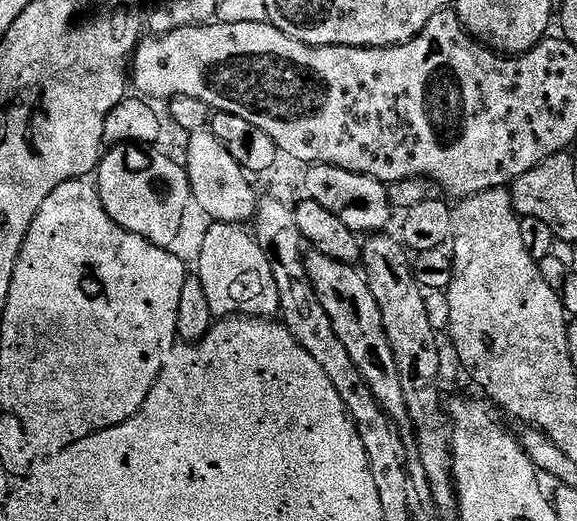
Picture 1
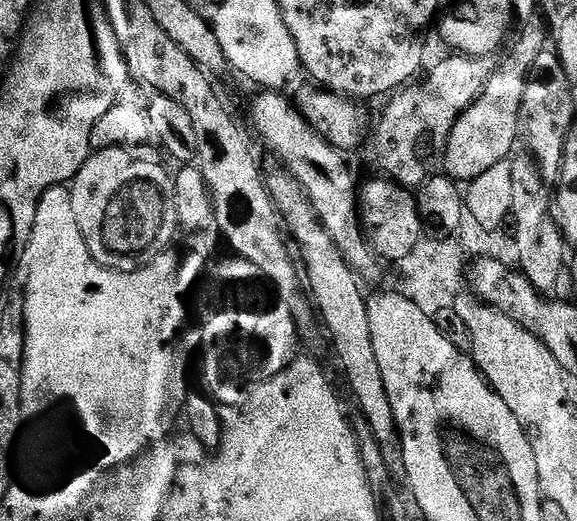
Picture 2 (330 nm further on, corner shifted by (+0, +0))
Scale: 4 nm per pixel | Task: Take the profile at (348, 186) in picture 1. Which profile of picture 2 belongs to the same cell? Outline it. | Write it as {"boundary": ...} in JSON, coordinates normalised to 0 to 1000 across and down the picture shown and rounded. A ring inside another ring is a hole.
{"boundary":[[[650,342],[626,359],[620,372],[620,405],[633,459],[660,497],[692,503],[704,495],[721,470],[731,464],[735,443],[728,407],[723,403],[721,376],[695,355],[671,342]]]}

